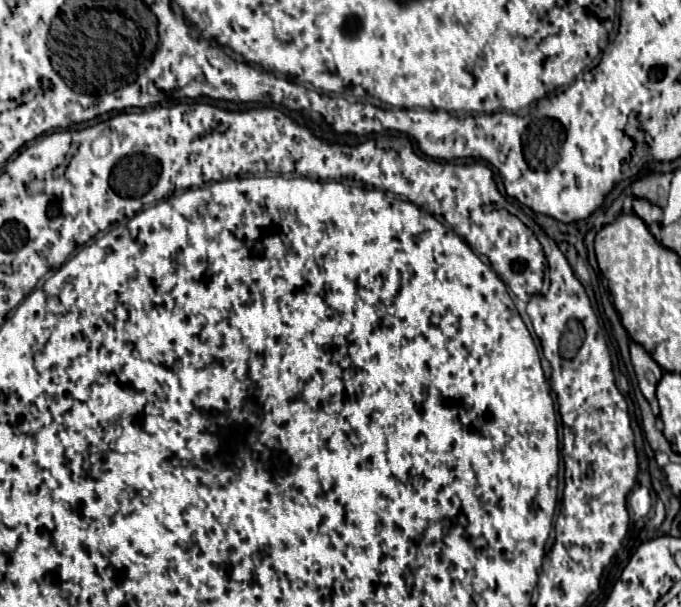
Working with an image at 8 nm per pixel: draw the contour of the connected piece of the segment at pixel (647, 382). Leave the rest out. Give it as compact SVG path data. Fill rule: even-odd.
M631 342L631 362L635 368L635 376L639 382L639 388L643 392L643 396L647 398L647 402L655 402L655 390L659 380L663 378L661 368L657 366L657 362L635 342Z

